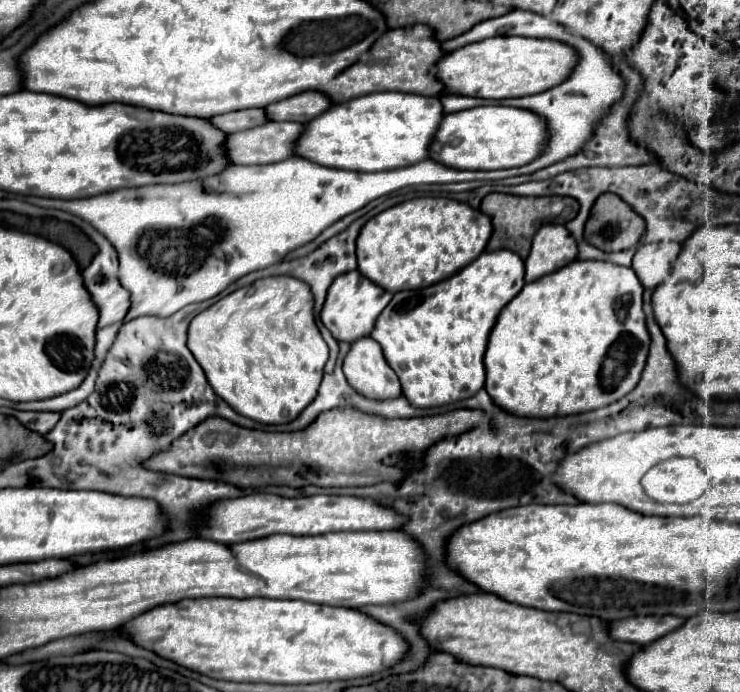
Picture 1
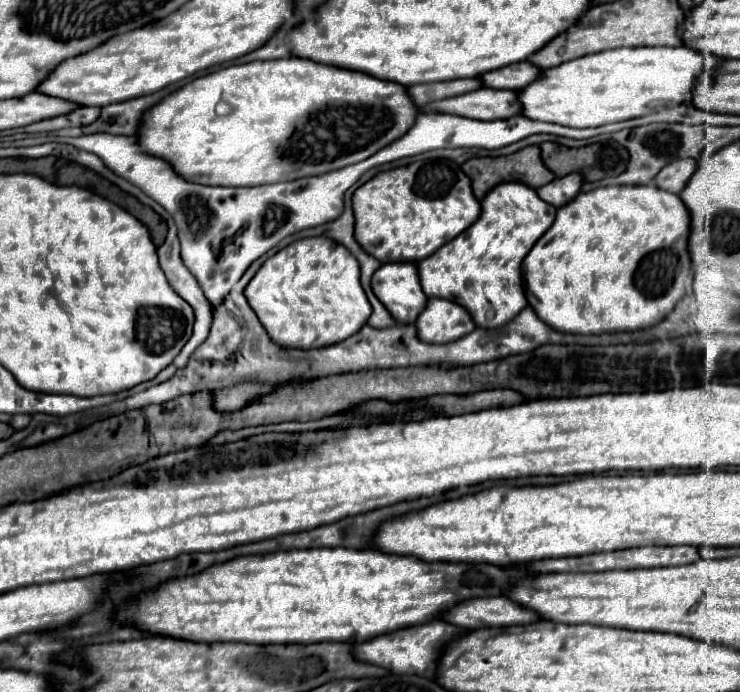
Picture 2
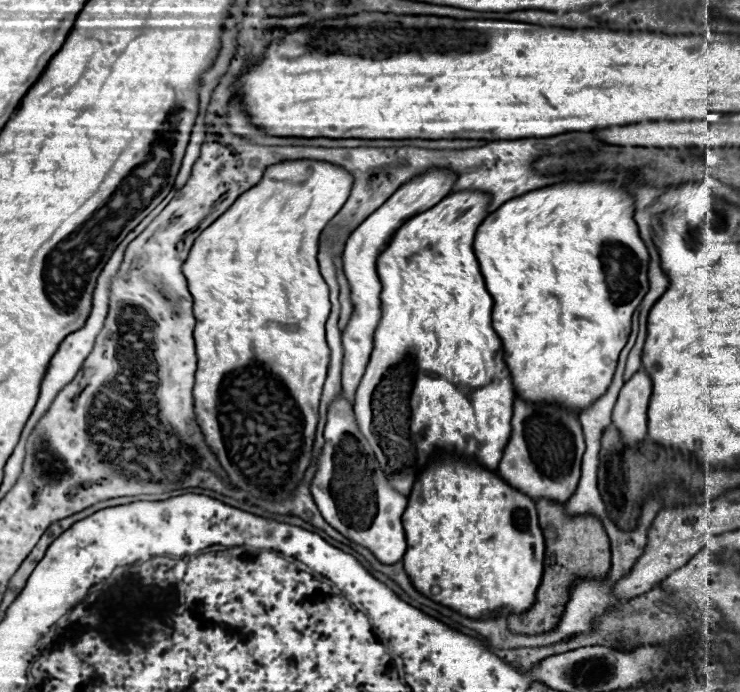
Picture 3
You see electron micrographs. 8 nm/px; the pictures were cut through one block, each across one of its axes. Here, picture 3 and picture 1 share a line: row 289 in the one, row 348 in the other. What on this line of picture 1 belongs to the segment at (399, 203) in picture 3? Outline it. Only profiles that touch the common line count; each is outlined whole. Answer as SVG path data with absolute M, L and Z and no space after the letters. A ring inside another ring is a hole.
M368 336L352 342L350 352L344 358L344 374L350 386L364 396L382 400L402 394L398 376L384 360L380 344Z

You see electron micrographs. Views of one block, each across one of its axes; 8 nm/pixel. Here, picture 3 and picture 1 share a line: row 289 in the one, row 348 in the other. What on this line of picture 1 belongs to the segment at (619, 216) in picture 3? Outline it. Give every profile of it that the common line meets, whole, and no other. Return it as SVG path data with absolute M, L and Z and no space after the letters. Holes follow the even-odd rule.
M574 260L566 266L562 266L562 270L556 270L552 274L546 274L530 284L526 284L506 306L504 310L500 310L496 324L490 332L490 340L488 340L488 350L486 350L486 382L484 388L486 392L492 396L492 400L508 410L514 412L518 416L530 416L530 418L550 418L550 416L566 416L566 414L580 414L580 412L588 412L594 408L602 408L608 406L616 400L620 400L622 396L626 396L630 390L636 388L640 374L644 370L646 364L646 356L648 356L648 346L650 346L650 334L646 330L644 324L644 310L642 310L642 284L638 282L638 276L634 274L632 268L626 266L618 266L612 262L602 262L602 260Z

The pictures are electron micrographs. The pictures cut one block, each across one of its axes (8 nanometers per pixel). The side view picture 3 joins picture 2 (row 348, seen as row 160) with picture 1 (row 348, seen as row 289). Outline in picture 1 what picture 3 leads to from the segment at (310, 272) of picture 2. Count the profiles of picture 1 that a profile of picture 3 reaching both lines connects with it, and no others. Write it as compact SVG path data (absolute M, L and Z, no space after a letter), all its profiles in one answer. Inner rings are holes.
M270 276L244 286L192 318L188 326L188 346L216 394L220 394L238 414L262 424L284 424L316 398L322 370L328 360L328 346L314 322L314 298L310 286L292 276Z

